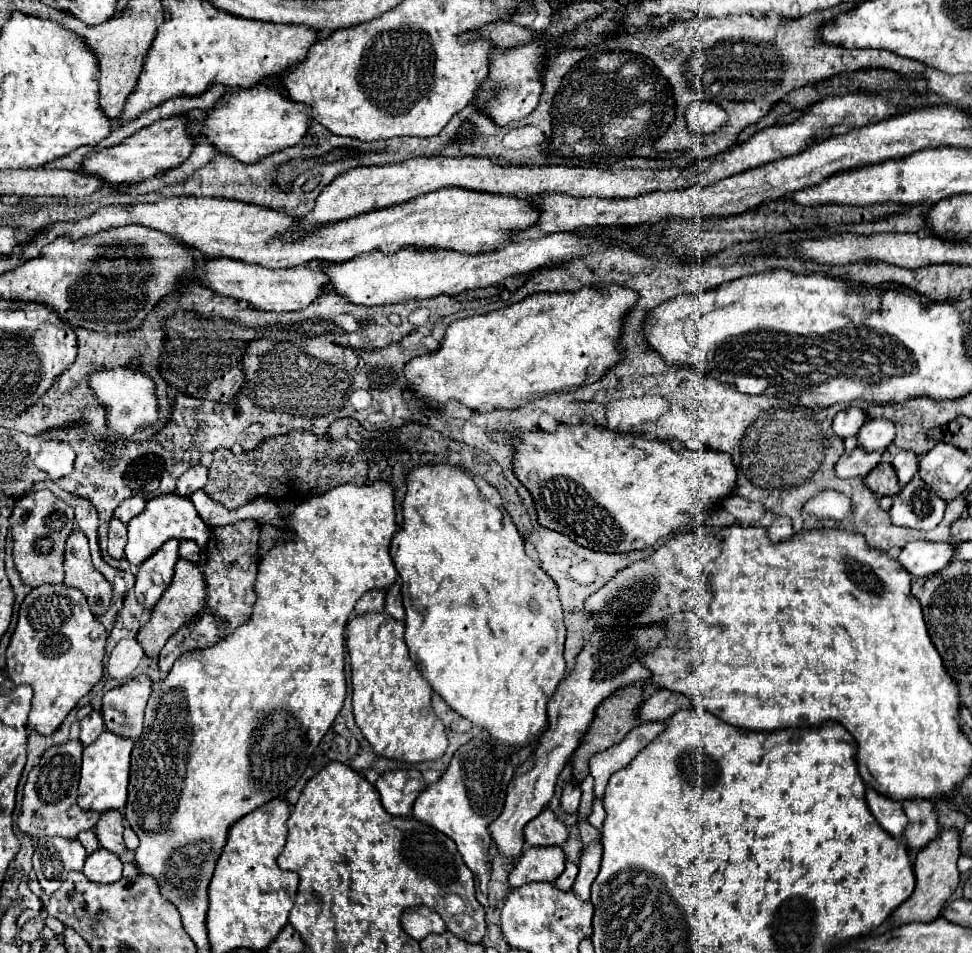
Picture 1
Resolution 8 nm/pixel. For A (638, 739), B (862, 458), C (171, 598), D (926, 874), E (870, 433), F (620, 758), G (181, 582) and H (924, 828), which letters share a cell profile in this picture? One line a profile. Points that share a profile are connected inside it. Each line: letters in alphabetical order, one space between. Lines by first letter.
A F
B
C G
D
E
H

